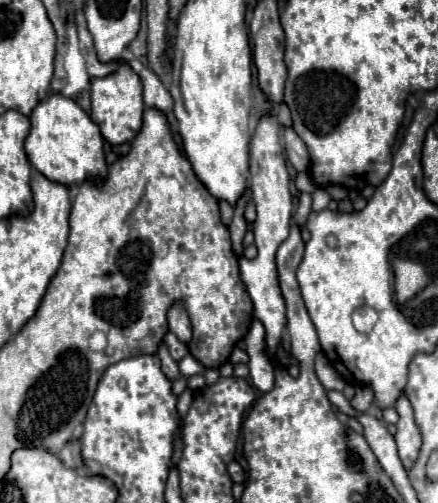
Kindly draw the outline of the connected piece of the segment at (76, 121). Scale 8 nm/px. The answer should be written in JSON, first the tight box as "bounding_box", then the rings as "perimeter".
{"bounding_box":[24,94,106,186],"perimeter":[[[52,94],[40,102],[30,114],[30,134],[24,142],[30,164],[42,172],[48,180],[72,186],[82,182],[102,182],[106,178],[106,158],[104,158],[104,140],[98,130],[98,124],[70,98]]]}

